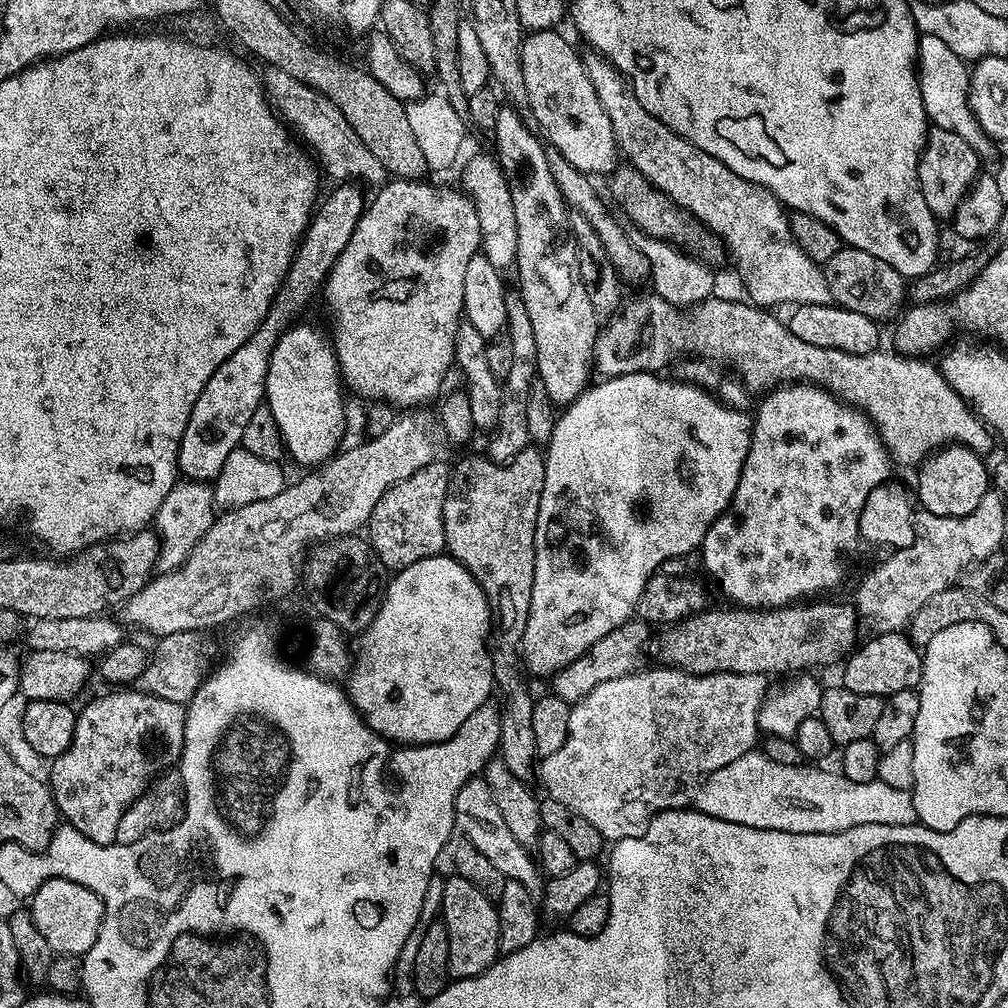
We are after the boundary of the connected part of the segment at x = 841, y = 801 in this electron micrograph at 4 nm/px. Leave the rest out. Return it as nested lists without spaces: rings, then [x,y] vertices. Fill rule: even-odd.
[[[760,750],[742,754],[742,758],[734,758],[730,766],[722,766],[722,770],[705,776],[692,794],[692,804],[696,811],[726,822],[798,834],[841,832],[867,824],[906,826],[917,823],[909,790],[886,786],[886,782],[878,778],[870,782],[850,782],[850,778],[841,776],[839,771],[827,772],[820,768],[824,766],[784,763],[783,759],[770,759]]]

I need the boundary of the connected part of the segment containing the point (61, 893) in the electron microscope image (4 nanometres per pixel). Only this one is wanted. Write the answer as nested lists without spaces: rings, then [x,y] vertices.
[[[55,876],[38,886],[38,890],[30,898],[30,904],[33,924],[55,954],[83,958],[90,946],[94,946],[98,930],[104,921],[104,903],[91,888]]]

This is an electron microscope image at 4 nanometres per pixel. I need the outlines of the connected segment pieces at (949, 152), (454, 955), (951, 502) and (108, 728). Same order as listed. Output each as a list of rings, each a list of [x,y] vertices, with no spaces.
[[[933,127],[929,131],[924,148],[920,151],[918,162],[918,182],[920,193],[930,206],[930,210],[938,218],[951,218],[956,214],[956,208],[964,201],[964,195],[972,189],[977,176],[981,175],[982,157],[966,142],[966,138],[958,138],[954,130],[942,130]]]
[[[452,874],[444,881],[444,889],[438,897],[438,904],[444,911],[442,923],[446,926],[446,934],[450,942],[450,958],[448,974],[452,980],[468,980],[472,976],[482,974],[501,955],[498,942],[497,905],[474,882],[466,882],[466,878]]]
[[[949,444],[925,456],[918,465],[920,473],[916,476],[916,492],[914,488],[919,507],[921,504],[924,512],[946,518],[970,514],[970,510],[978,506],[982,494],[990,490],[990,468],[989,465],[984,465],[984,459],[983,455],[972,448],[964,448],[961,444]]]
[[[112,690],[109,696],[92,700],[79,709],[74,738],[61,756],[55,757],[52,764],[50,787],[56,800],[56,808],[61,817],[76,832],[81,832],[89,844],[111,844],[116,838],[118,818],[141,796],[148,785],[168,768],[179,761],[184,749],[186,730],[186,708],[178,702],[166,702],[166,698],[154,698],[145,692],[135,690]]]

